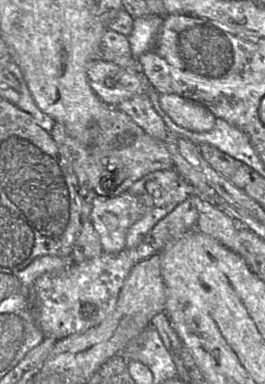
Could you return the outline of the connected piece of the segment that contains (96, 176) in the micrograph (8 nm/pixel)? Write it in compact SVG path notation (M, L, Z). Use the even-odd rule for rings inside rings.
M111 106L109 114L100 118L96 125L97 135L91 146L84 146L71 137L60 122L55 121L49 133L77 179L82 223L90 221L92 201L95 197L108 197L116 189L126 191L150 172L174 168L165 143L148 135L117 106Z

